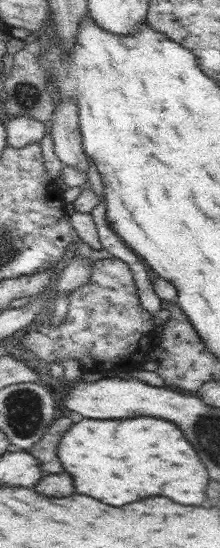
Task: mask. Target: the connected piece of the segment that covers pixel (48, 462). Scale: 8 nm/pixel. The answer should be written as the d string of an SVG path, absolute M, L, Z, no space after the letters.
M68 417L56 419L56 421L52 422L44 436L28 449L29 453L32 453L40 461L40 467L42 467L44 473L60 473L60 471L64 471L60 467L60 461L56 459L56 449L58 449L60 437L64 435L64 431L70 425L72 425L72 421Z

